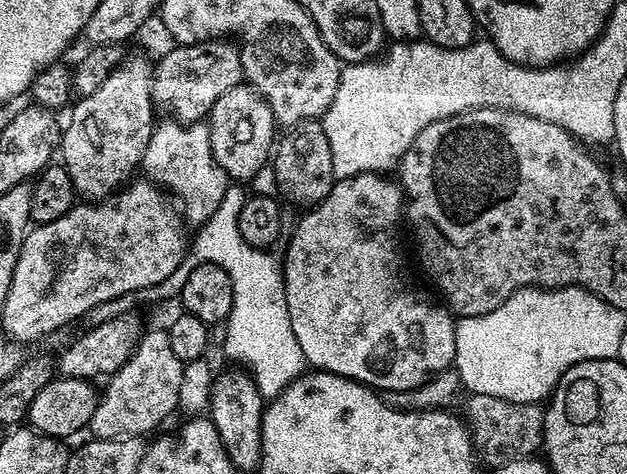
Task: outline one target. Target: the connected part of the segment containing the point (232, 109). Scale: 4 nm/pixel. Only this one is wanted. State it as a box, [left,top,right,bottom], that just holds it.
[206,84,278,182]

